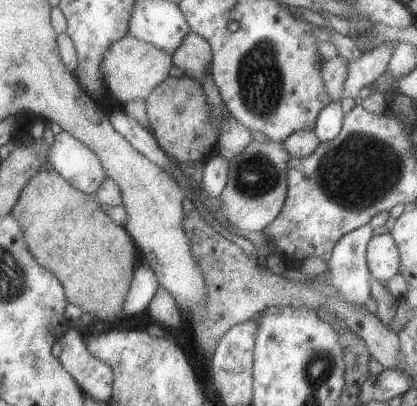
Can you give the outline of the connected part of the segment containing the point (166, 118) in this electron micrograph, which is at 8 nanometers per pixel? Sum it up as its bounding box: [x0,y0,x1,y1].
[145,76,218,162]

